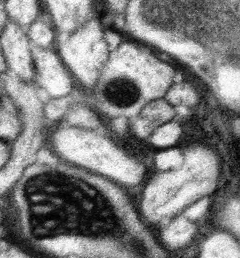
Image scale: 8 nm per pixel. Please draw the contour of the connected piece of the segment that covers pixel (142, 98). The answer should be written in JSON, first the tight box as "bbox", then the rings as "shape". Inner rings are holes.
{"bbox":[44,42,174,126],"shape":[[[120,42],[116,50],[108,54],[106,64],[100,70],[98,82],[92,88],[92,92],[82,90],[80,86],[74,88],[66,98],[52,98],[44,104],[44,126],[64,120],[66,112],[70,110],[70,104],[82,104],[98,112],[102,118],[118,118],[124,116],[126,120],[132,120],[140,114],[140,110],[158,98],[164,98],[164,94],[170,90],[174,78],[174,66],[158,60],[152,52],[152,48],[142,46],[138,42]]]}

